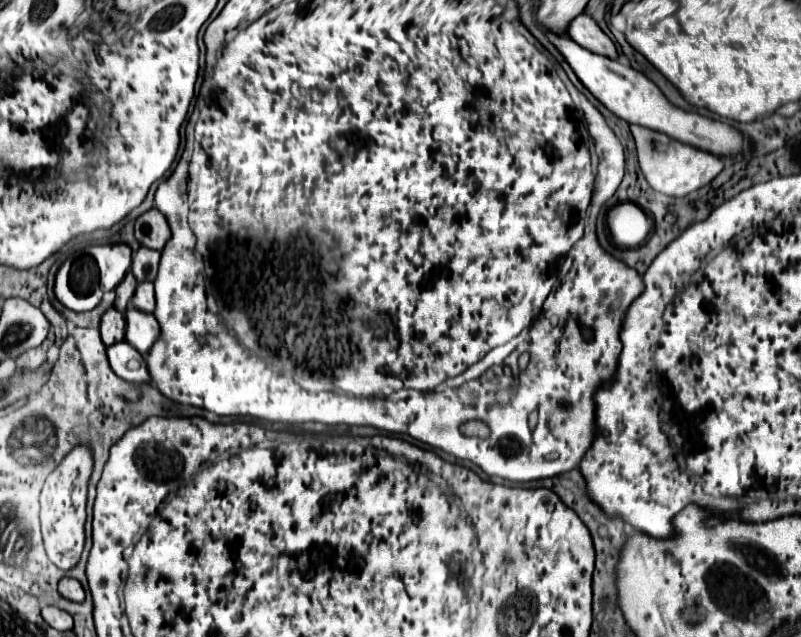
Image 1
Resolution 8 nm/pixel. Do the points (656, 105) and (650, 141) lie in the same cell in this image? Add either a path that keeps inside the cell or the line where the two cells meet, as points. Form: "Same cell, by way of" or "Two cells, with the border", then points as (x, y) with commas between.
Two cells, with the border (629, 125), (637, 124), (644, 128), (651, 128), (656, 132), (663, 132), (670, 136), (670, 138), (690, 146)

